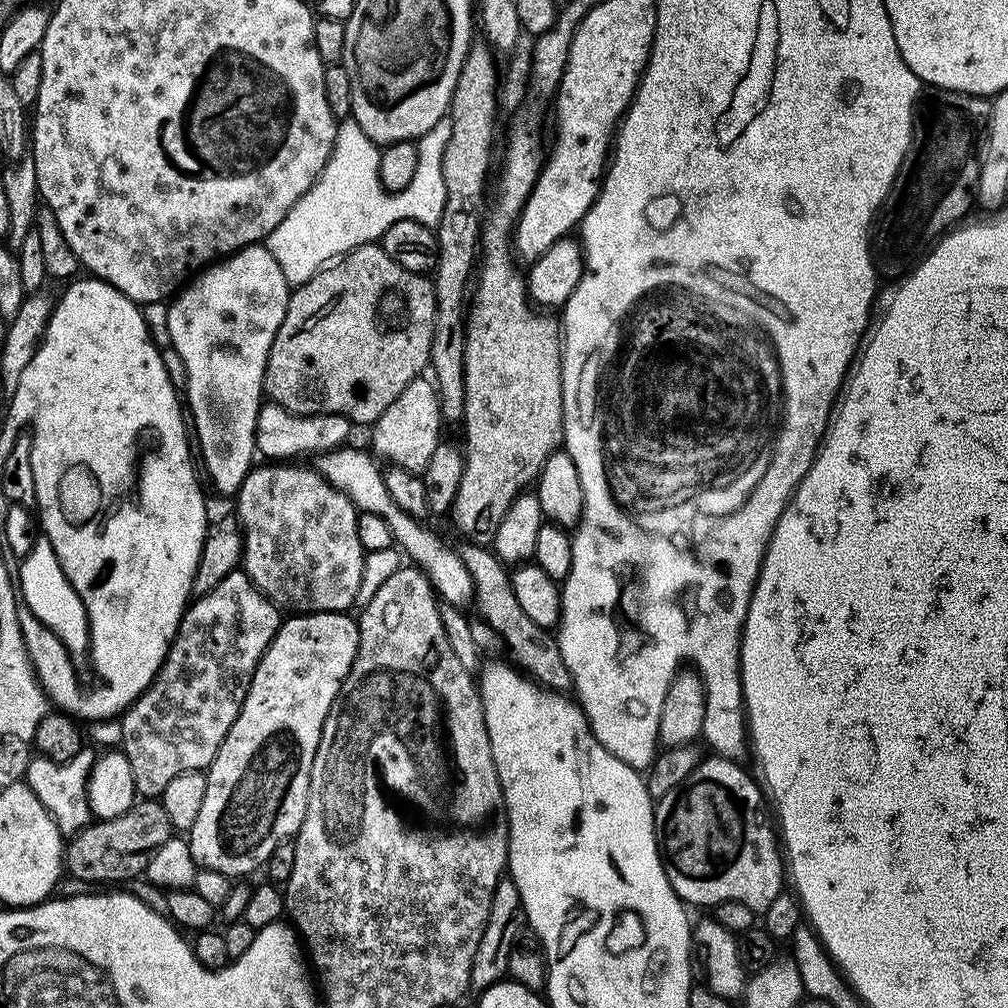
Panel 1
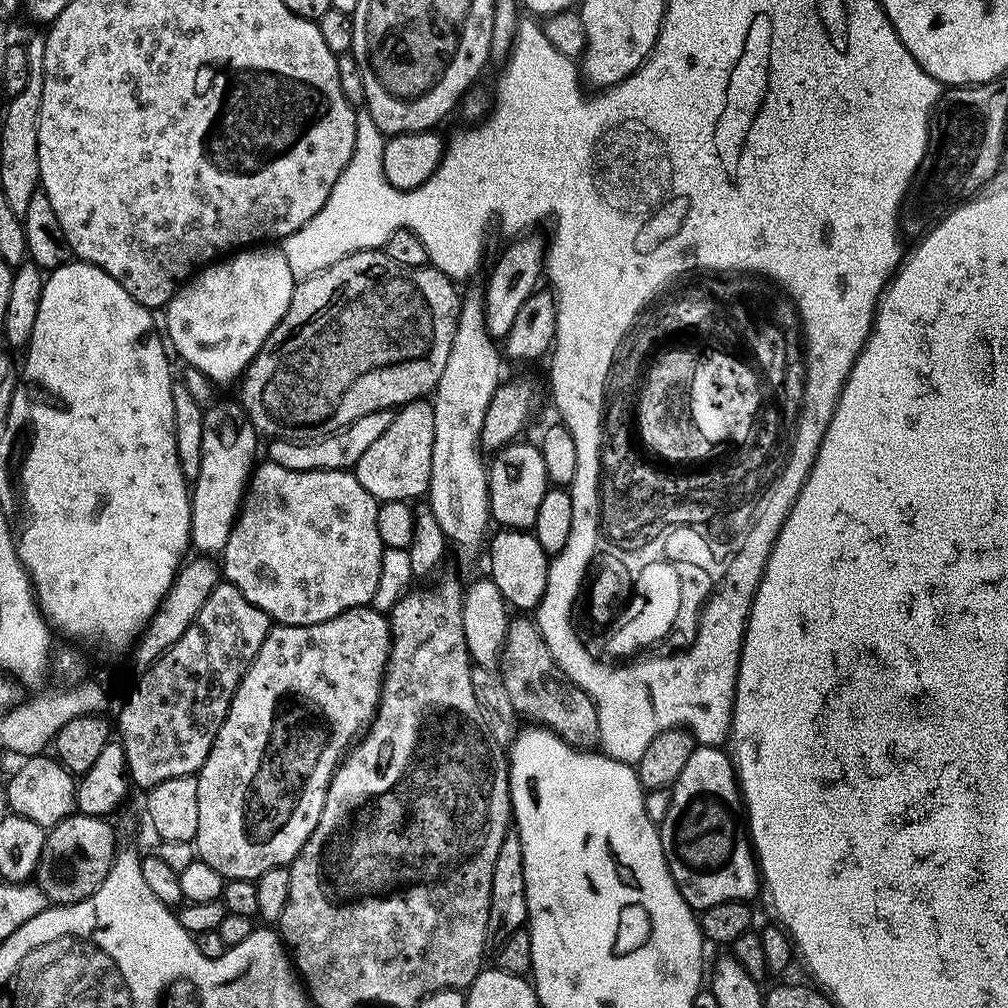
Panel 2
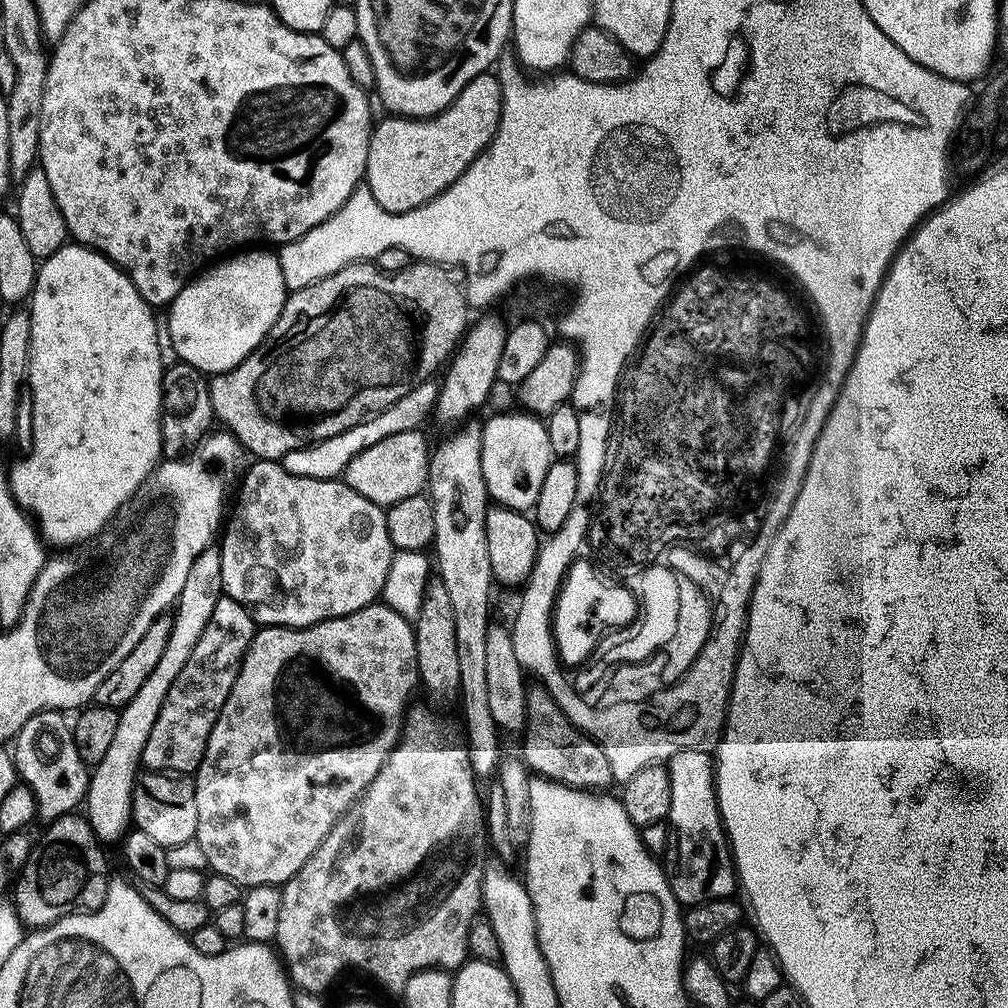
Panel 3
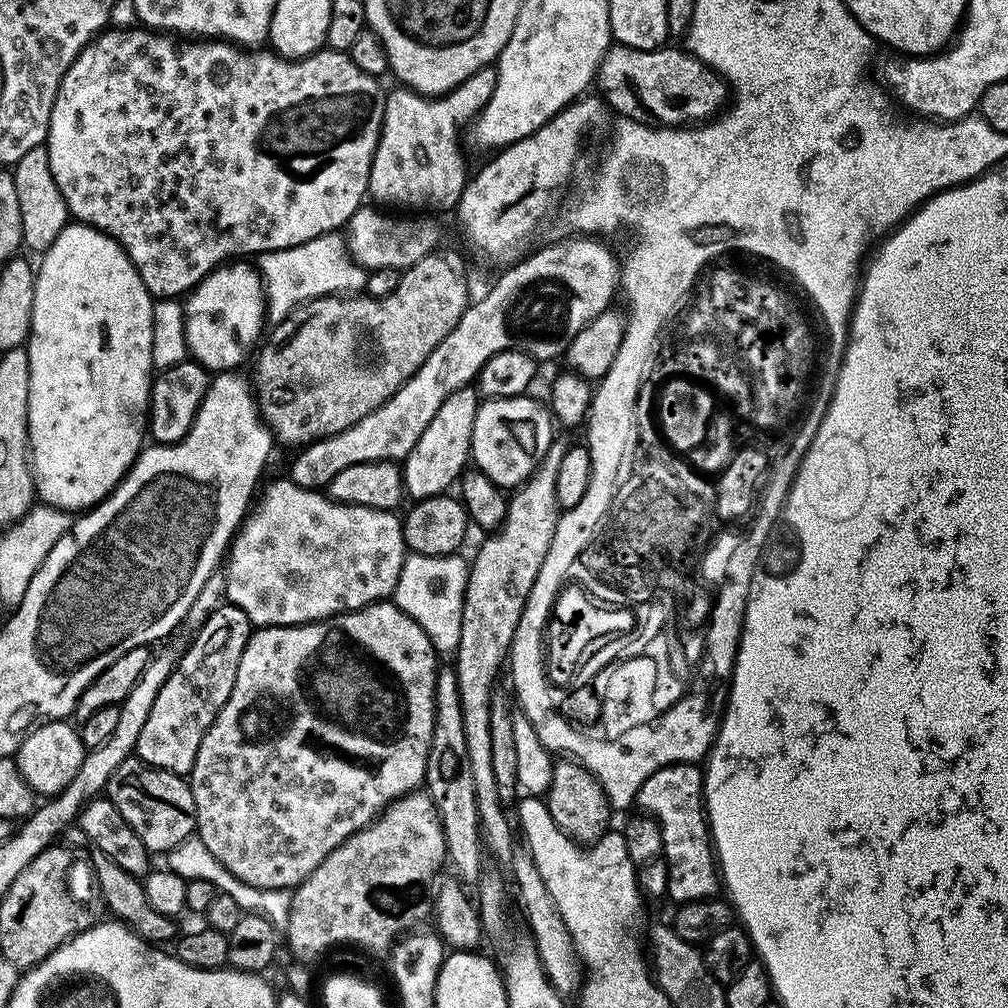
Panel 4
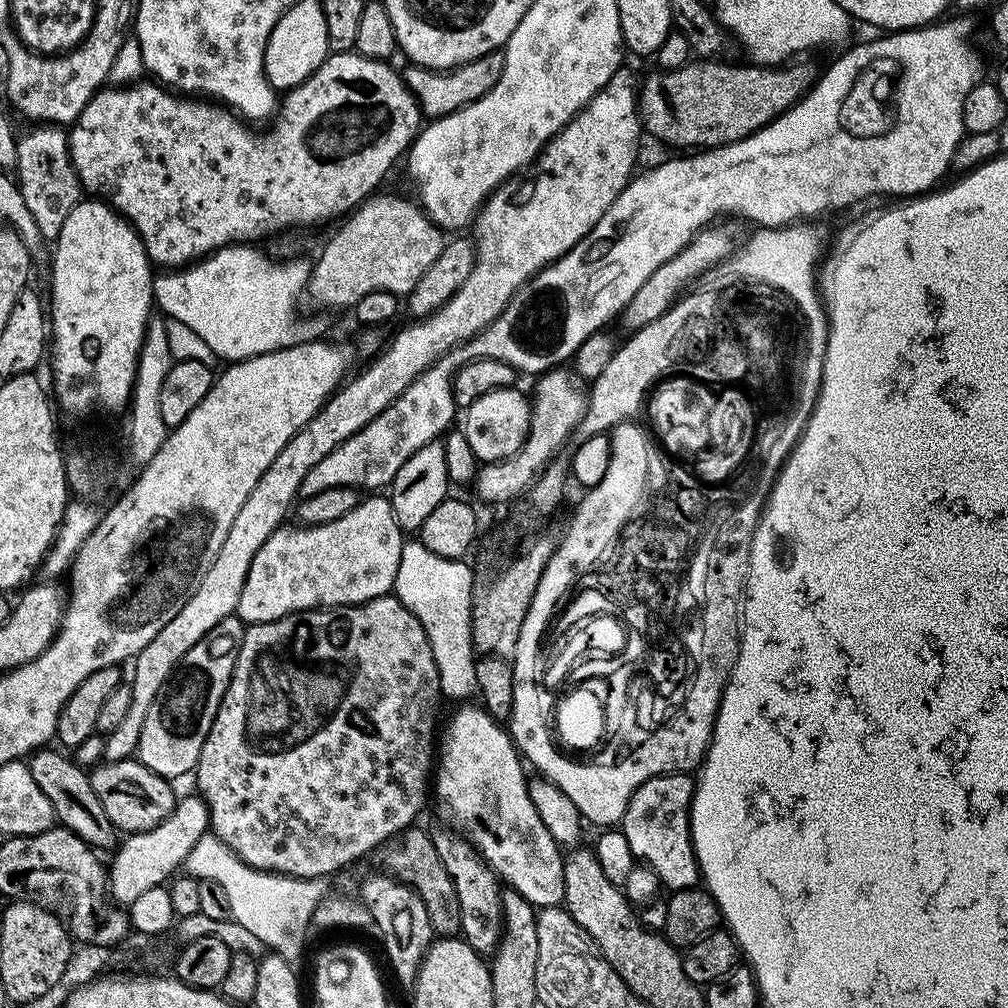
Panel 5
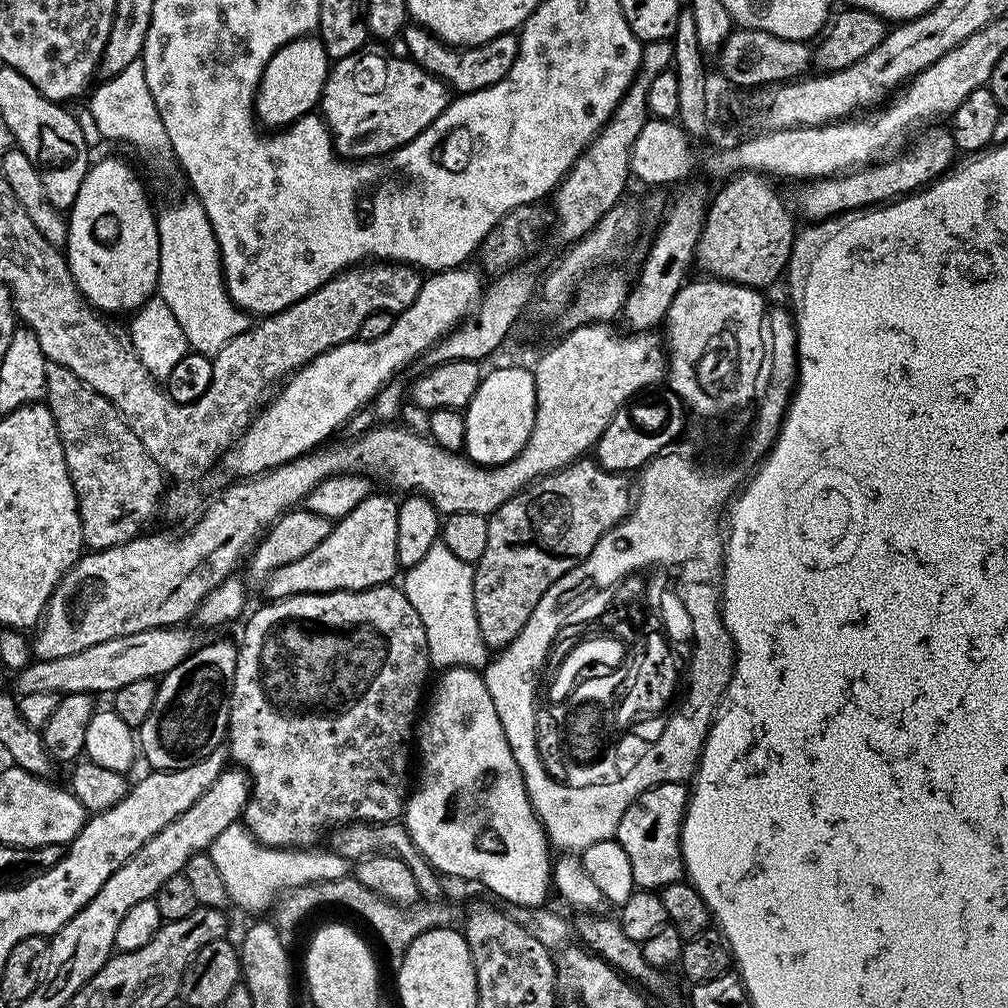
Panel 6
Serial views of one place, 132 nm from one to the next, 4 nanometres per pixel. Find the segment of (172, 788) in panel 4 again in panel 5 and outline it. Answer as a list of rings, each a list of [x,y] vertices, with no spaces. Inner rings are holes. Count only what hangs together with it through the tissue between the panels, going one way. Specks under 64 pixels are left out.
[[[139,759],[113,760],[101,763],[91,769],[94,794],[98,794],[98,802],[102,802],[102,810],[106,810],[106,818],[117,830],[124,834],[145,832],[161,824],[176,808],[178,795],[171,788],[169,781],[163,776],[154,774],[154,770],[140,763]]]

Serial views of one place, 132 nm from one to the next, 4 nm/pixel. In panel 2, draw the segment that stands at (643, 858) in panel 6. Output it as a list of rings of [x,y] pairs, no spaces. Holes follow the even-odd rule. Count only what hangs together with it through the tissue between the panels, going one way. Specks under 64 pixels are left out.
[[[697,746],[670,791],[670,810],[666,810],[666,818],[658,827],[668,869],[682,898],[693,910],[718,906],[718,902],[751,901],[751,896],[761,891],[762,877],[748,834],[746,813],[731,755],[720,746]]]

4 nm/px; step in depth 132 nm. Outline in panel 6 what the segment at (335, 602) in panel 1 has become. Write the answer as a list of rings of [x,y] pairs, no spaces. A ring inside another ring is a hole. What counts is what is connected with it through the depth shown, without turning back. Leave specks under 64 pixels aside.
[[[369,494],[350,514],[333,523],[330,534],[306,558],[274,570],[263,585],[269,601],[307,592],[361,592],[389,583],[398,572],[398,504],[388,496]]]

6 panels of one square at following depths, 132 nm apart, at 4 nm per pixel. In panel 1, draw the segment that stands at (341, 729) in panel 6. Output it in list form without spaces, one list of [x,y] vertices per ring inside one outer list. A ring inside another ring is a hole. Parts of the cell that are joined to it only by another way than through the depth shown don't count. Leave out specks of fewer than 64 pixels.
[[[305,612],[303,614],[292,614],[281,623],[280,629],[276,631],[275,638],[270,642],[266,654],[258,662],[254,670],[254,678],[246,698],[242,702],[242,710],[230,726],[218,754],[214,754],[214,762],[206,770],[208,781],[206,782],[206,798],[202,798],[202,810],[194,822],[194,828],[187,833],[186,839],[190,846],[190,854],[194,854],[197,865],[200,868],[218,870],[222,874],[233,878],[244,878],[247,872],[255,868],[263,869],[268,863],[270,854],[279,844],[291,841],[299,832],[302,822],[306,818],[306,806],[310,794],[310,770],[314,766],[314,754],[318,750],[318,742],[322,738],[322,726],[330,714],[330,710],[340,699],[340,690],[344,686],[344,679],[350,674],[354,666],[354,658],[358,654],[358,642],[360,641],[360,626],[355,619],[351,620],[348,612]]]

